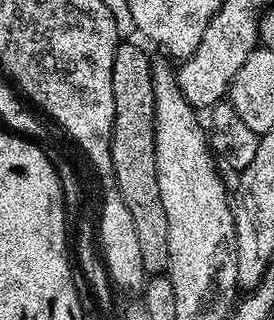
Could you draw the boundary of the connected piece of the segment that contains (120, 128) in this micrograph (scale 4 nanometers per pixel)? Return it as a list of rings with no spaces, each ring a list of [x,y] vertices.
[[[123,41],[114,50],[111,160],[121,201],[125,201],[129,217],[133,217],[133,230],[137,232],[144,272],[163,273],[167,271],[169,257],[169,221],[165,221],[165,205],[161,205],[161,189],[157,189],[153,63],[143,56],[141,48],[133,44]]]

